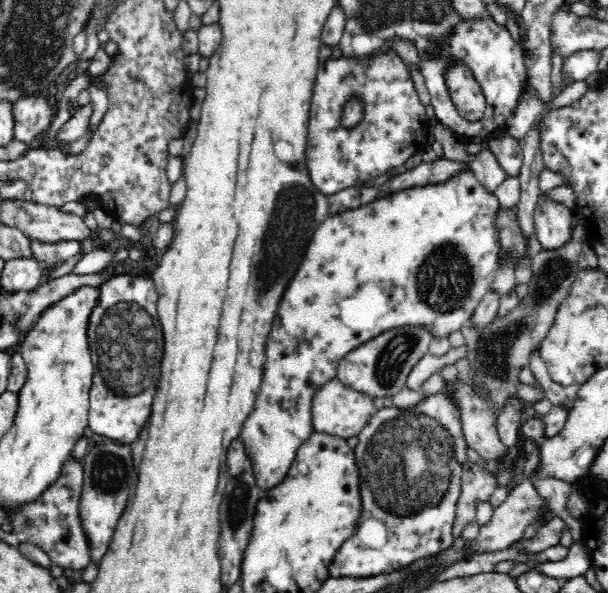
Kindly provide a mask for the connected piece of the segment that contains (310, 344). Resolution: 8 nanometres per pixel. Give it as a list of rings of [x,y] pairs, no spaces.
[[[464,172],[464,174],[460,174],[460,176],[446,182],[408,187],[388,193],[379,199],[364,204],[364,206],[360,206],[360,208],[356,208],[356,210],[346,210],[346,212],[340,212],[340,214],[334,214],[334,216],[326,216],[324,221],[318,224],[318,228],[314,230],[314,234],[305,248],[306,254],[304,254],[300,266],[296,270],[294,278],[290,280],[288,288],[284,290],[282,298],[279,300],[280,304],[277,304],[272,330],[266,337],[266,356],[261,368],[261,385],[256,400],[253,402],[252,412],[244,419],[240,431],[239,440],[244,445],[245,456],[248,457],[249,461],[249,470],[251,470],[255,483],[260,488],[268,490],[286,478],[290,466],[295,461],[296,454],[300,451],[300,446],[303,446],[304,442],[307,442],[312,433],[315,432],[312,424],[312,400],[316,397],[316,392],[322,386],[327,386],[328,382],[337,378],[336,374],[338,374],[340,361],[347,357],[349,353],[357,350],[359,346],[368,342],[368,340],[376,338],[379,334],[399,326],[424,325],[432,327],[436,338],[448,338],[451,333],[458,331],[462,325],[468,324],[472,311],[489,291],[495,272],[501,266],[497,236],[495,228],[493,228],[494,216],[496,216],[498,208],[500,208],[500,203],[493,193],[484,190],[484,187],[473,174]]]

